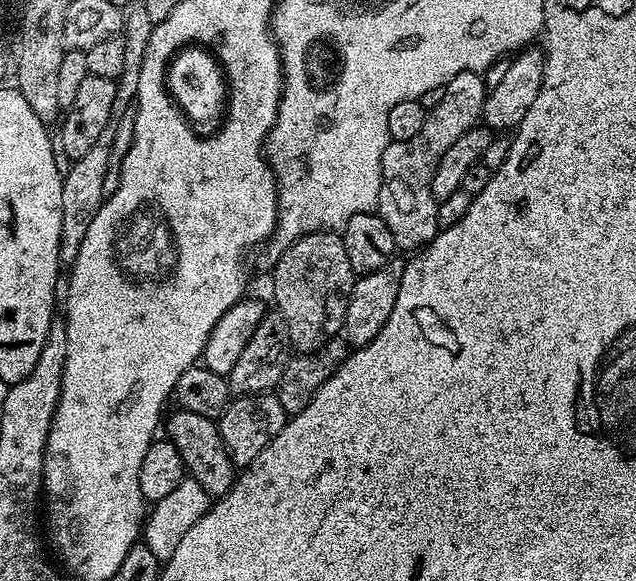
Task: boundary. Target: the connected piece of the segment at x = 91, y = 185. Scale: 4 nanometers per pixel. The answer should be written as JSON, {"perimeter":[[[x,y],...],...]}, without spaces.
{"perimeter":[[[113,129],[100,132],[100,140],[92,144],[91,150],[84,156],[75,158],[67,175],[62,176],[62,191],[60,192],[60,212],[62,223],[60,224],[60,248],[58,260],[63,267],[74,265],[76,256],[80,252],[80,244],[84,244],[84,235],[88,233],[92,220],[96,220],[96,212],[100,212],[103,202],[106,201],[106,177],[110,164],[110,153],[114,140]]]}

